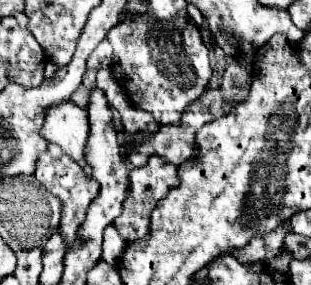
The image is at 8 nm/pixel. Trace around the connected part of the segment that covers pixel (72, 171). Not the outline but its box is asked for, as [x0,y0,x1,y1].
[36,146,100,246]

